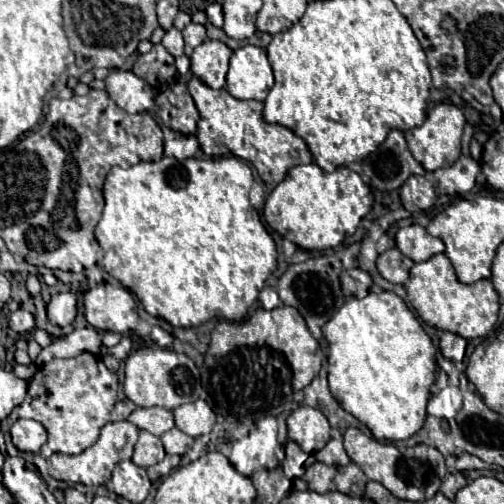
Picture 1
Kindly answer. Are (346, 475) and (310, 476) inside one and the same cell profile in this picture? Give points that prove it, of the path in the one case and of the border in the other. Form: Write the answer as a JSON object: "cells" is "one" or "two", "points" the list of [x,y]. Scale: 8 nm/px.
{"cells":"two","points":[[333,490],[332,485],[333,480],[337,475],[337,467]]}

